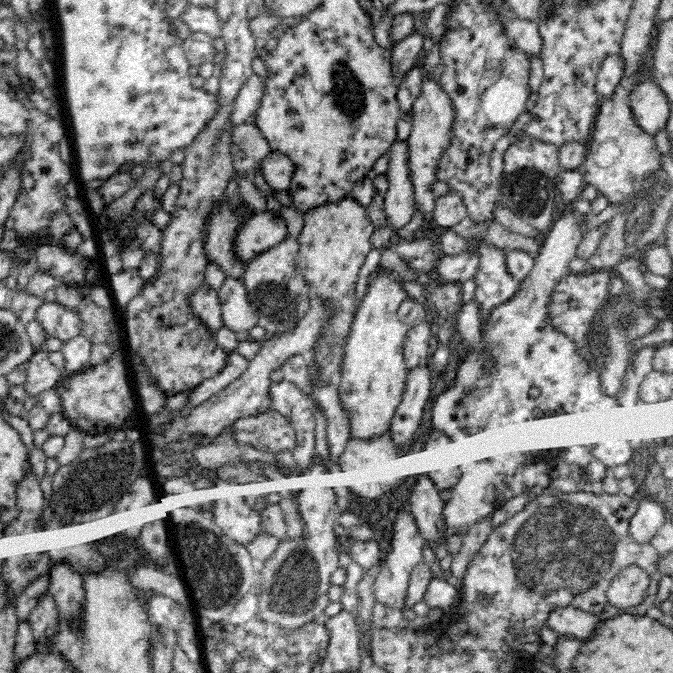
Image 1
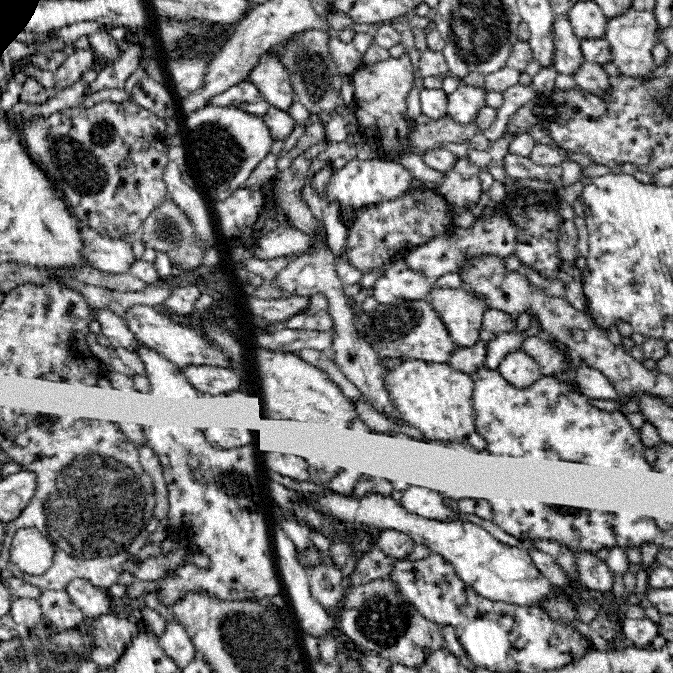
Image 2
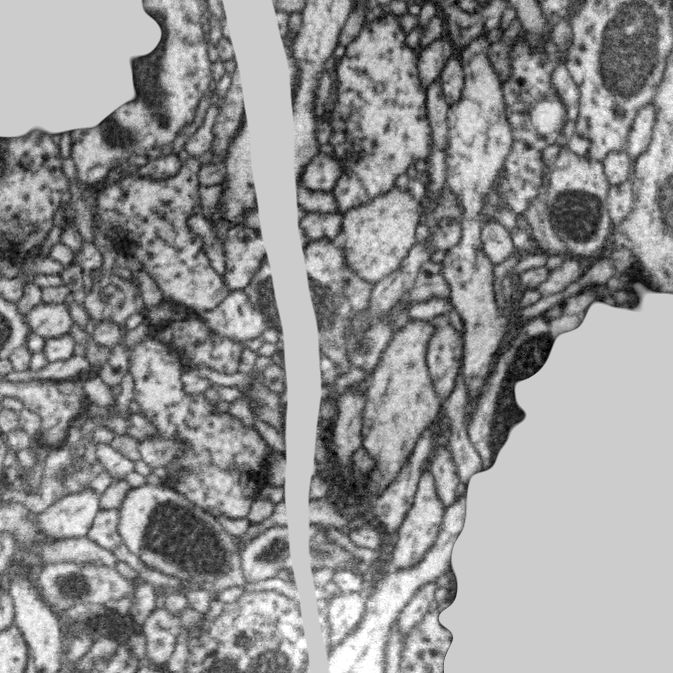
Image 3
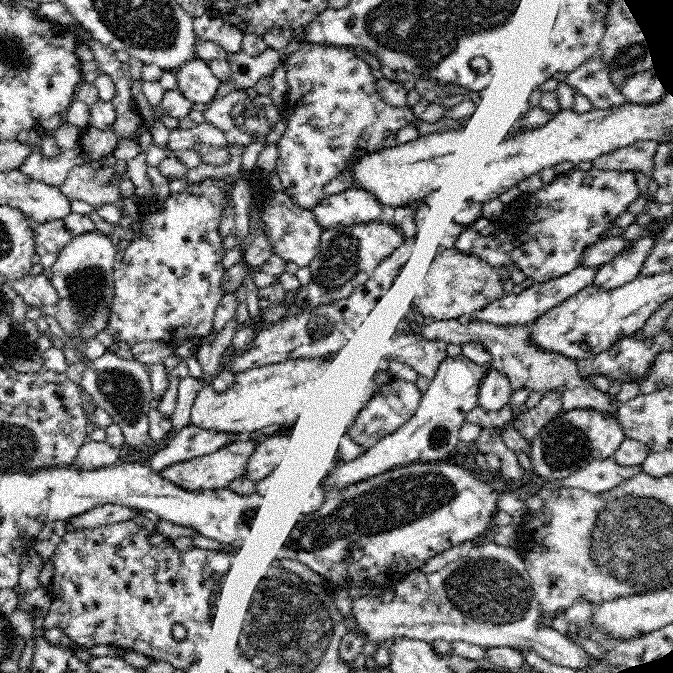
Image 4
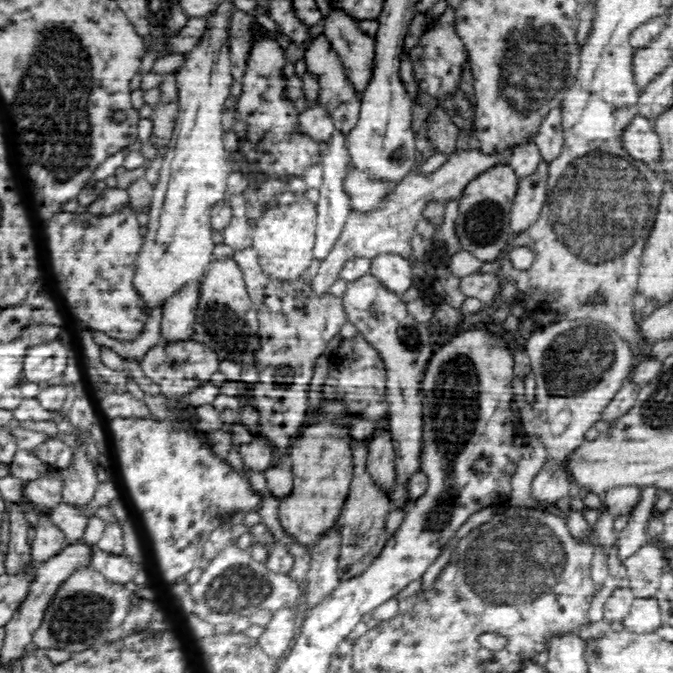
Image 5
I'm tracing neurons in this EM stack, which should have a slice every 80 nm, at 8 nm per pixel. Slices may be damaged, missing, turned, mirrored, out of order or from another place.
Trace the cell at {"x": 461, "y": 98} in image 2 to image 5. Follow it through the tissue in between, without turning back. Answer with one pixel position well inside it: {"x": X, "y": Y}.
{"x": 44, "y": 362}

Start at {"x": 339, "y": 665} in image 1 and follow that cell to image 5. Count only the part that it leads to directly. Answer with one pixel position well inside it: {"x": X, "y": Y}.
{"x": 280, "y": 631}

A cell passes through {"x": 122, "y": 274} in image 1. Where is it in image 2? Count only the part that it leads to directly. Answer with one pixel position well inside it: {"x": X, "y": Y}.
{"x": 461, "y": 188}

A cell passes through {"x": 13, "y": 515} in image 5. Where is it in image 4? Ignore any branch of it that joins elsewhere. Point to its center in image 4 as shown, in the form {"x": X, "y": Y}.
{"x": 7, "y": 156}

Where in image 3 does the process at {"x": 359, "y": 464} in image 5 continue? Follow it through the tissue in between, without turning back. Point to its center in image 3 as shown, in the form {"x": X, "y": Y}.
{"x": 416, "y": 537}

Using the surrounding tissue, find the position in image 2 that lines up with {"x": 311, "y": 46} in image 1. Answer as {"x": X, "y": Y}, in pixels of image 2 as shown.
{"x": 619, "y": 450}

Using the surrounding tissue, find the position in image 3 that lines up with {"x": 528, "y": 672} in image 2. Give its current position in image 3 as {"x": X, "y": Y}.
{"x": 557, "y": 73}

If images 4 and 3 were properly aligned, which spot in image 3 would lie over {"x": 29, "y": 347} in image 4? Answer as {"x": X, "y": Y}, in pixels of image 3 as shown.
{"x": 194, "y": 608}

